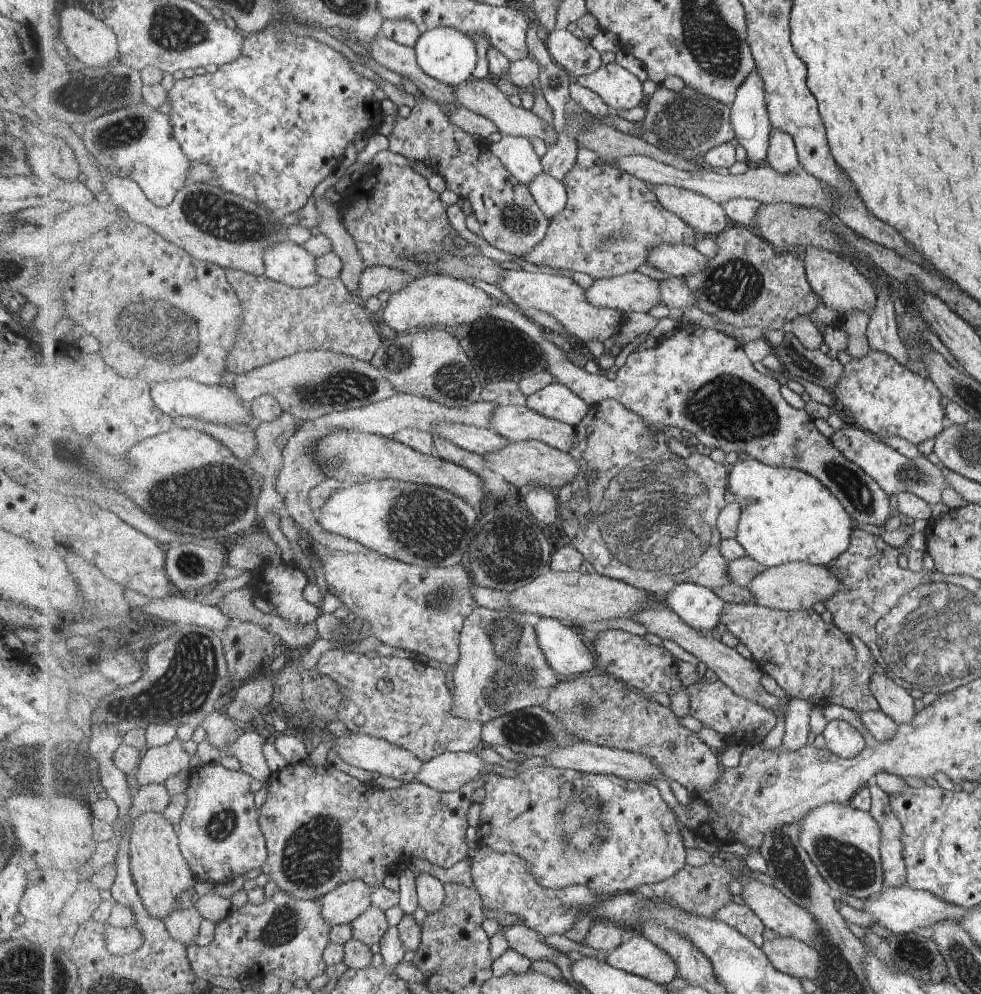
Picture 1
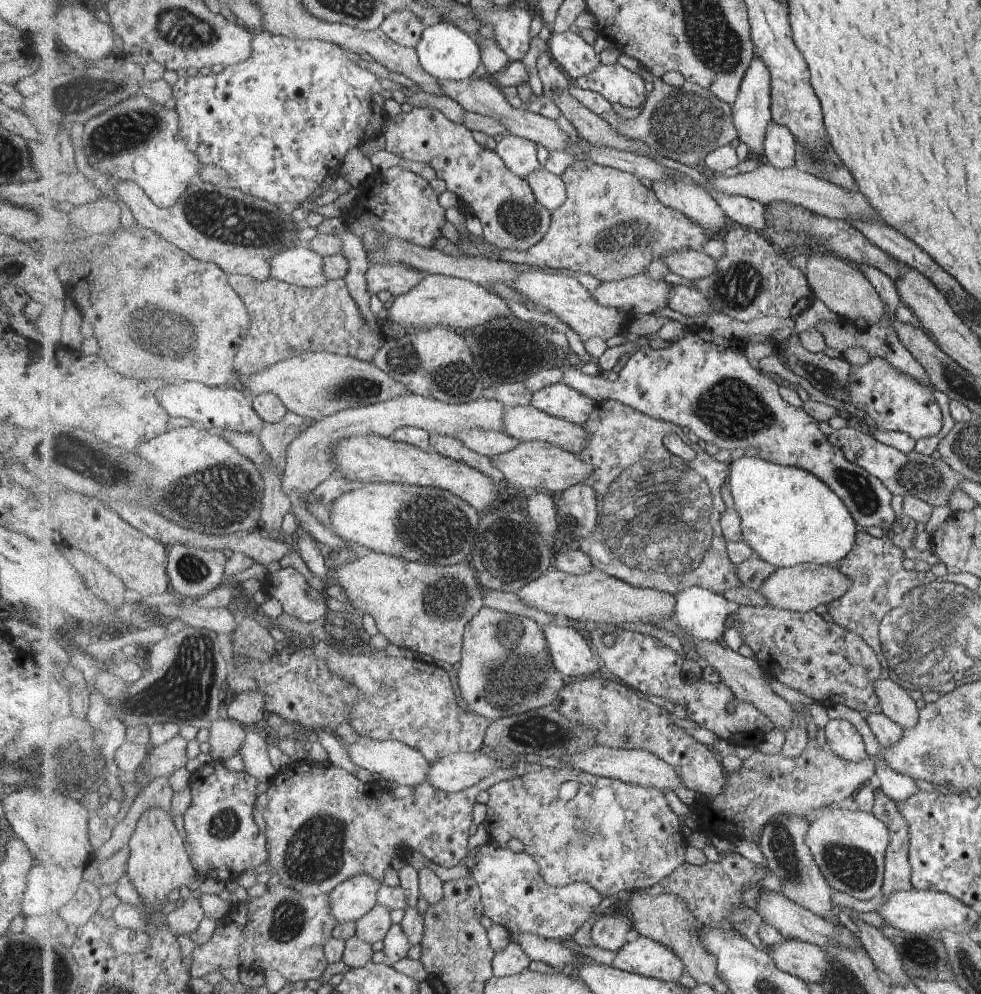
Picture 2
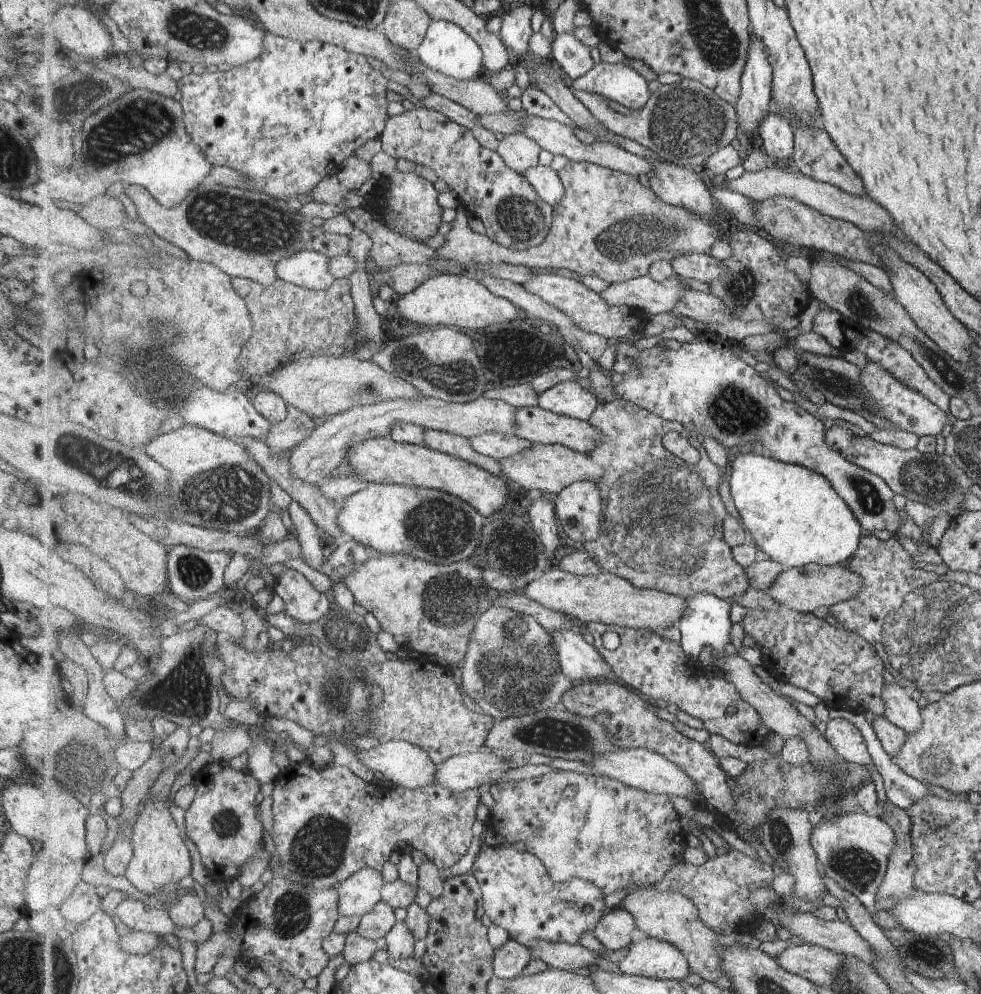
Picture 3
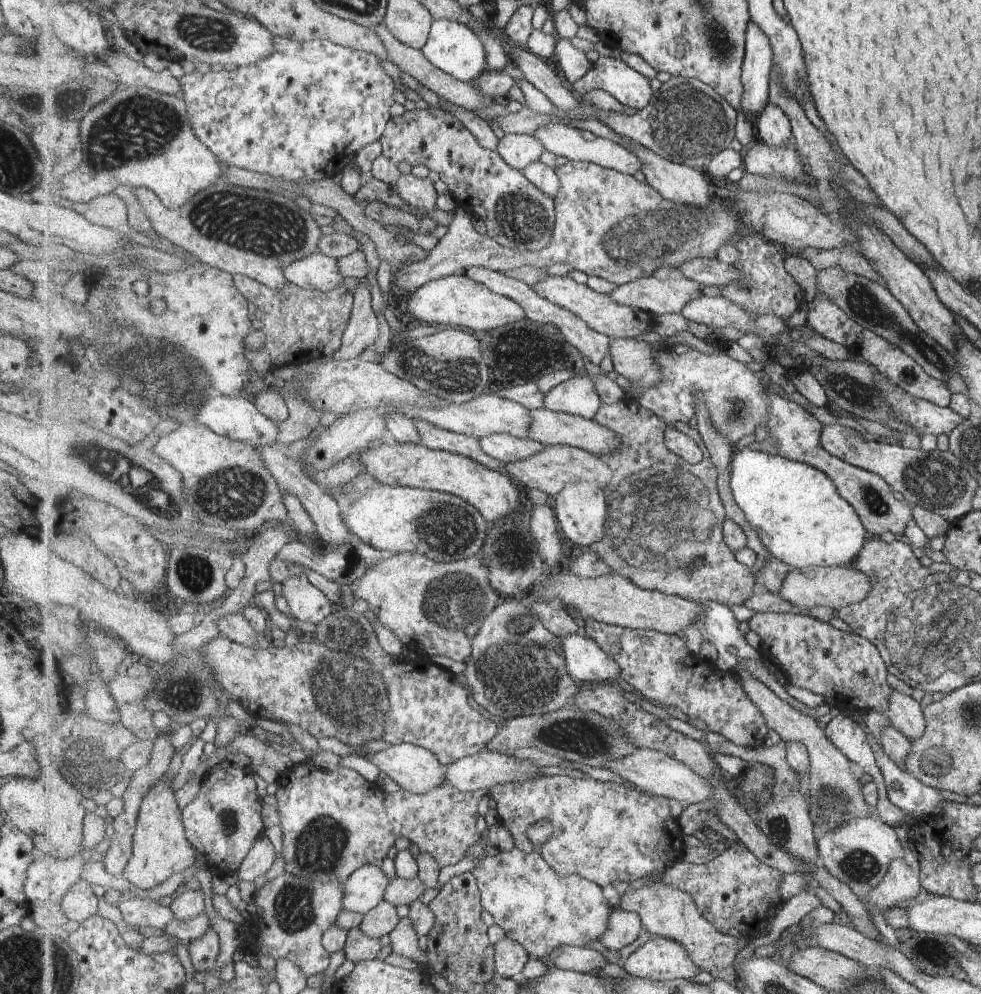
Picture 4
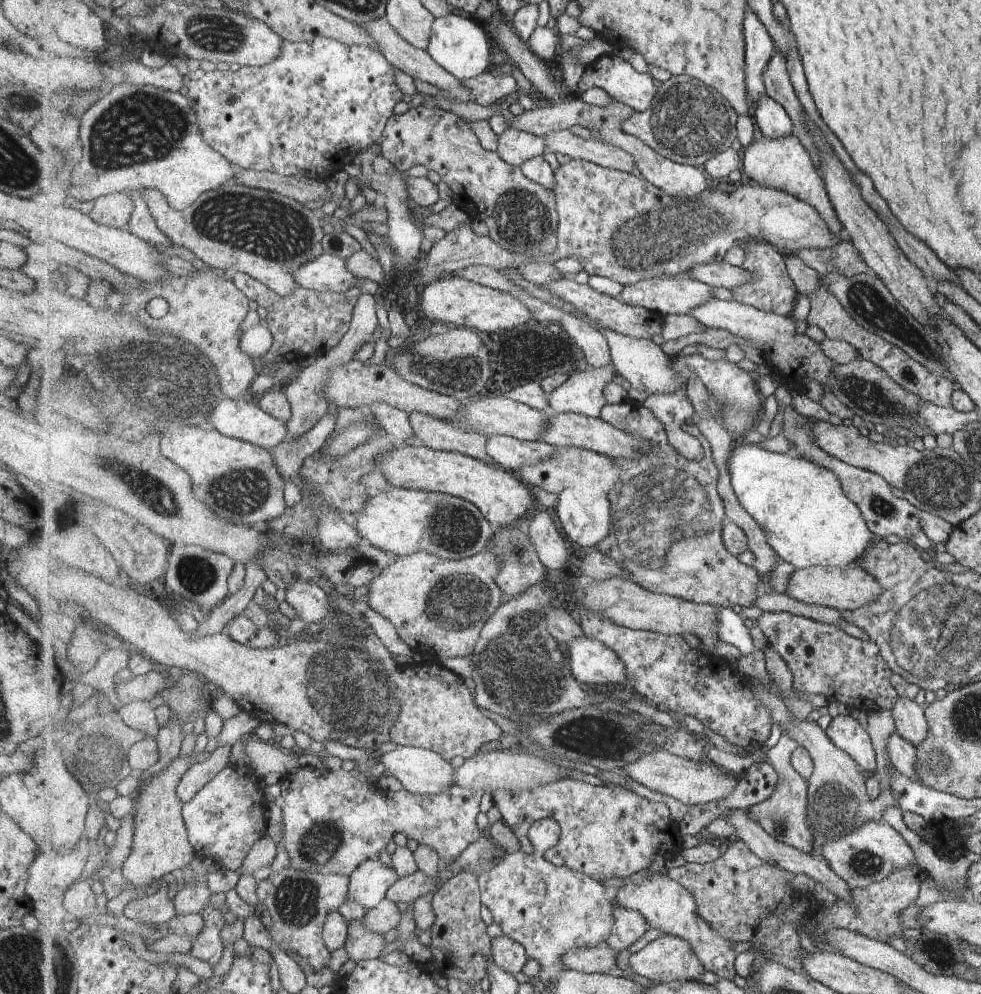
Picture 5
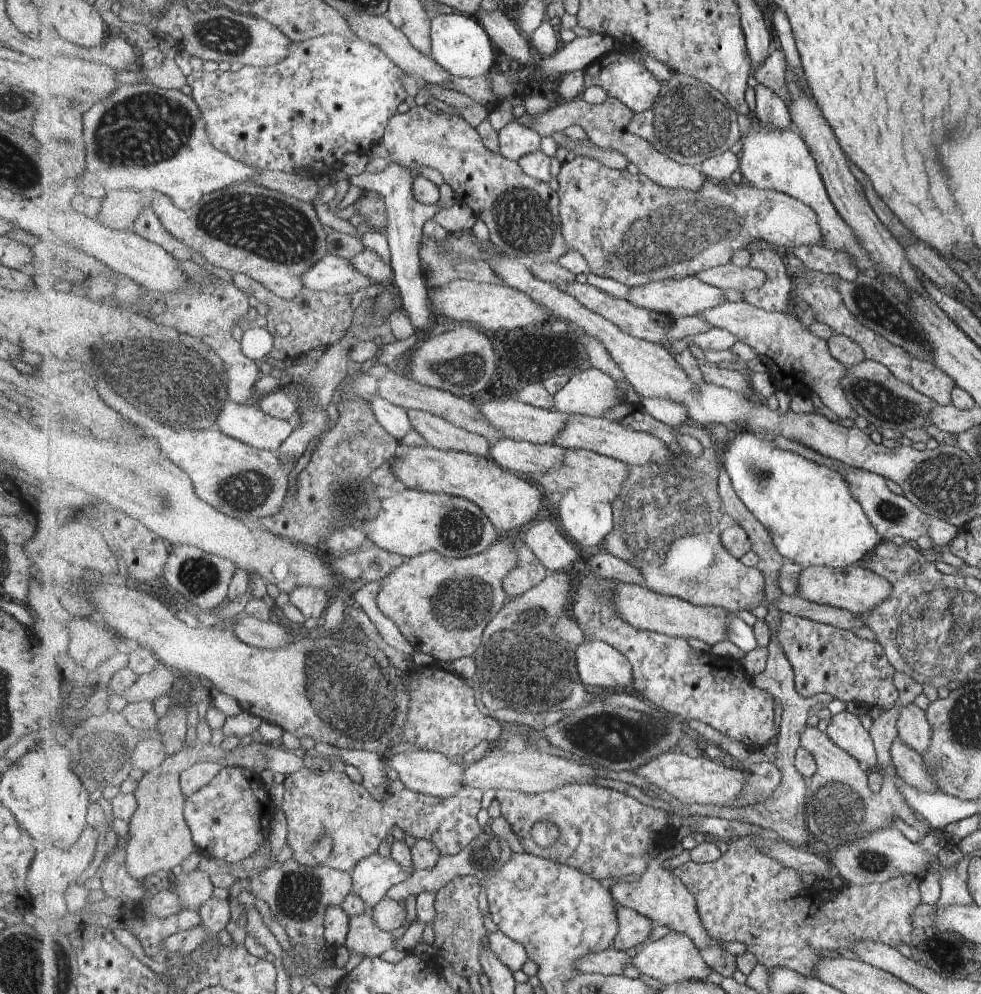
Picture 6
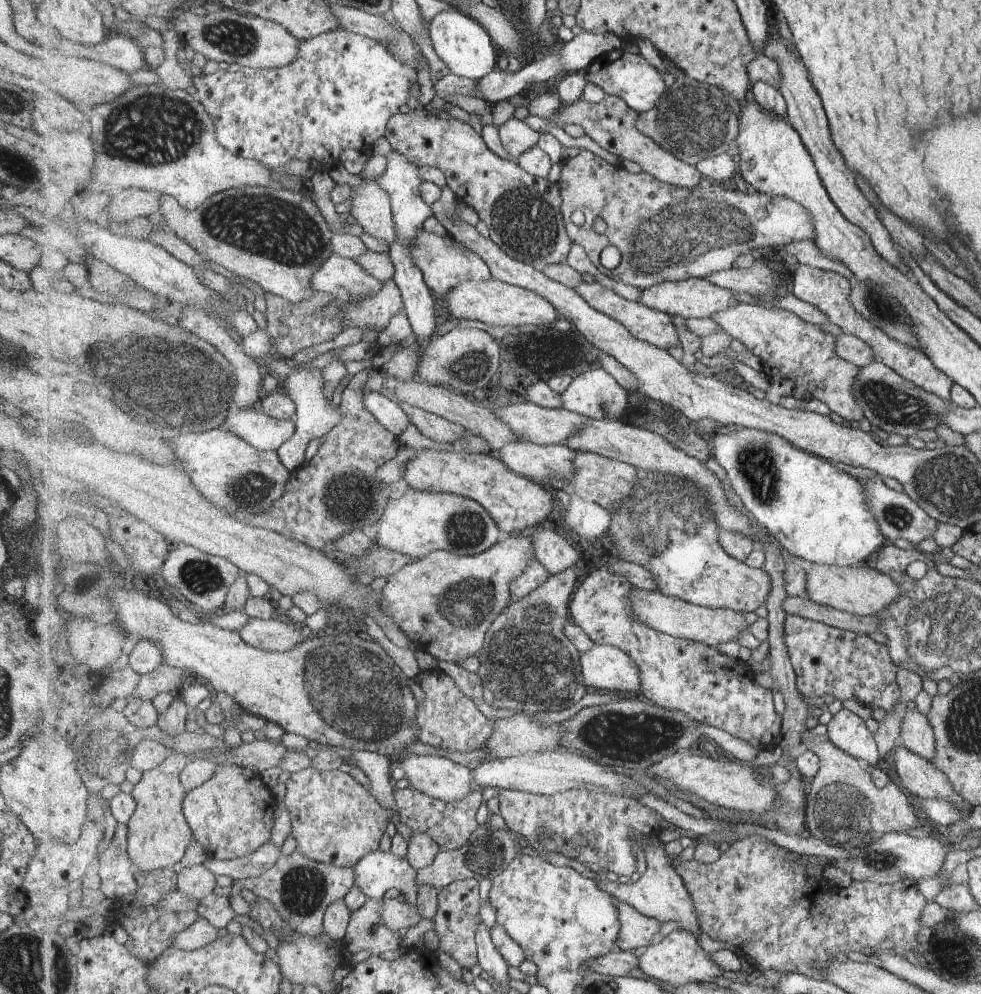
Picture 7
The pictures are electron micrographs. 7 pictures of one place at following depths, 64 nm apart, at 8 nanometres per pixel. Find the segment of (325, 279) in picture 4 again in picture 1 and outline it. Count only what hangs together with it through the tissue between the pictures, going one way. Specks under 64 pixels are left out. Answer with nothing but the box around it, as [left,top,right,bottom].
[265,241,321,287]

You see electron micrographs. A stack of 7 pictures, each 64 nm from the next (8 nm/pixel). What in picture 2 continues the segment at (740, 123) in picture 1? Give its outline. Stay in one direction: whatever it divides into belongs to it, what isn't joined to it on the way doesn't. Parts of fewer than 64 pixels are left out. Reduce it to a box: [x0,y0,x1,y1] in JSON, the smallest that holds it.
[734,56,772,157]

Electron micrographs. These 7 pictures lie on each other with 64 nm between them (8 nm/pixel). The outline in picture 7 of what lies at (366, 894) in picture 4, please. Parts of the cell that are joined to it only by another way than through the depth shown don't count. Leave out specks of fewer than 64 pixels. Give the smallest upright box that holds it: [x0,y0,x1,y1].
[355,849,418,905]

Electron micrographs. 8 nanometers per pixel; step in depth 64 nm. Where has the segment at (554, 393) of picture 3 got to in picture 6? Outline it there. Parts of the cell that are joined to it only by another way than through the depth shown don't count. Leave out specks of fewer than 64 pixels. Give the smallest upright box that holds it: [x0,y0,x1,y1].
[555,369,623,418]

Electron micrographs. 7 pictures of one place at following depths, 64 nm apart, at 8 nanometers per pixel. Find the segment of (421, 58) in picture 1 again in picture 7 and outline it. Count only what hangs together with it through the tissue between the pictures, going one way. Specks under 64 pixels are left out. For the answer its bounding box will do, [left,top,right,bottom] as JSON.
[428,8,497,81]

